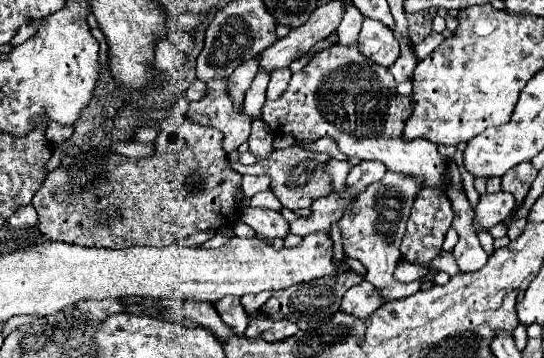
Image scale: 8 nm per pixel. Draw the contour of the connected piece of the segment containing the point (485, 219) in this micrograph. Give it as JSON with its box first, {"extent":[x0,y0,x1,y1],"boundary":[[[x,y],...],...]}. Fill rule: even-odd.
{"extent":[473,192,515,232],"boundary":[[[497,192],[497,194],[483,194],[479,198],[479,204],[473,208],[473,228],[475,232],[479,230],[489,230],[491,226],[503,222],[515,206],[515,198],[507,192]]]}

